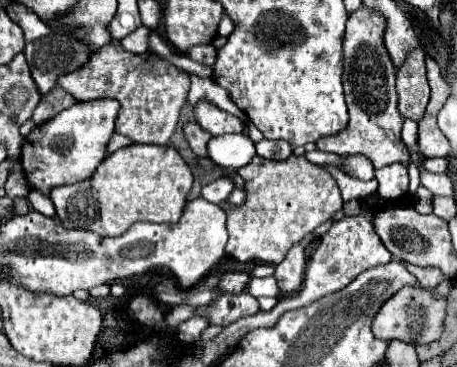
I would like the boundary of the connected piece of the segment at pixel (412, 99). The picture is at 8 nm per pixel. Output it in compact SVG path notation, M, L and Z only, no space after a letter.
M417 50L407 56L403 70L397 72L397 96L399 112L403 118L419 122L429 102L429 82L425 74L425 54Z

